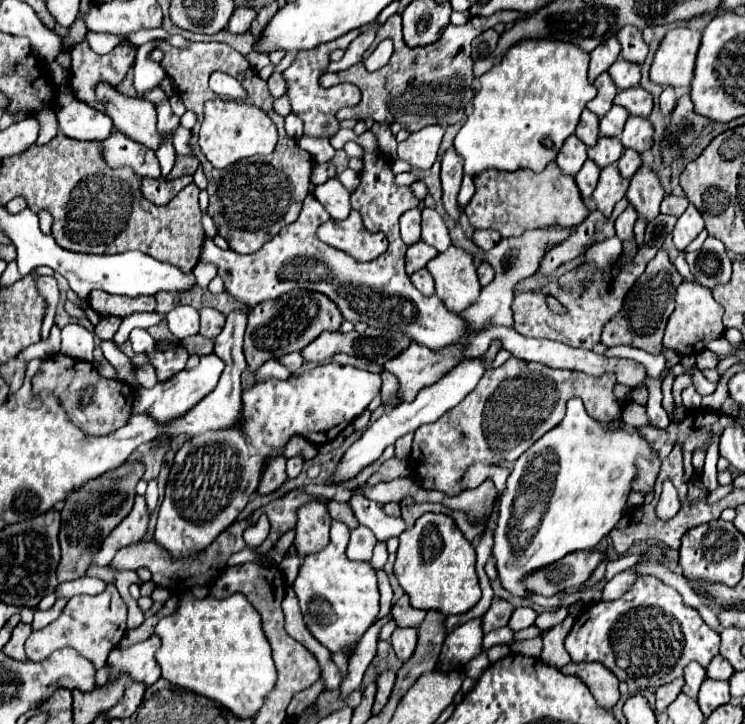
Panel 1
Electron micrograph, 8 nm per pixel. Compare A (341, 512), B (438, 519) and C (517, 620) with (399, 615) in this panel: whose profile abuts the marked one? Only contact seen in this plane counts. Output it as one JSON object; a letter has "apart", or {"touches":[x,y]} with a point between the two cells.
{"A":"apart","B":{"touches":[412,606]},"C":"apart"}

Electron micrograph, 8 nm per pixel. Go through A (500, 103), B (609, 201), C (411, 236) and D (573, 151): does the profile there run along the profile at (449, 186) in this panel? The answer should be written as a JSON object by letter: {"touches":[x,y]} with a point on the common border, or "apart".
{"A":{"touches":[460,157]},"B":"apart","C":"apart","D":"apart"}

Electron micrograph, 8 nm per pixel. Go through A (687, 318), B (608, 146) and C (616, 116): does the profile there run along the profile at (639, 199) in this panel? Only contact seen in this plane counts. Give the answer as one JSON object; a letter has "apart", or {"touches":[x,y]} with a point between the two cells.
{"A":"apart","B":"apart","C":"apart"}

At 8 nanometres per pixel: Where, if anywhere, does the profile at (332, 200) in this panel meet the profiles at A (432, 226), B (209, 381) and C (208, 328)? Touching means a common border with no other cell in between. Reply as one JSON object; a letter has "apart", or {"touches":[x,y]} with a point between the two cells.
{"A":"apart","B":"apart","C":"apart"}

